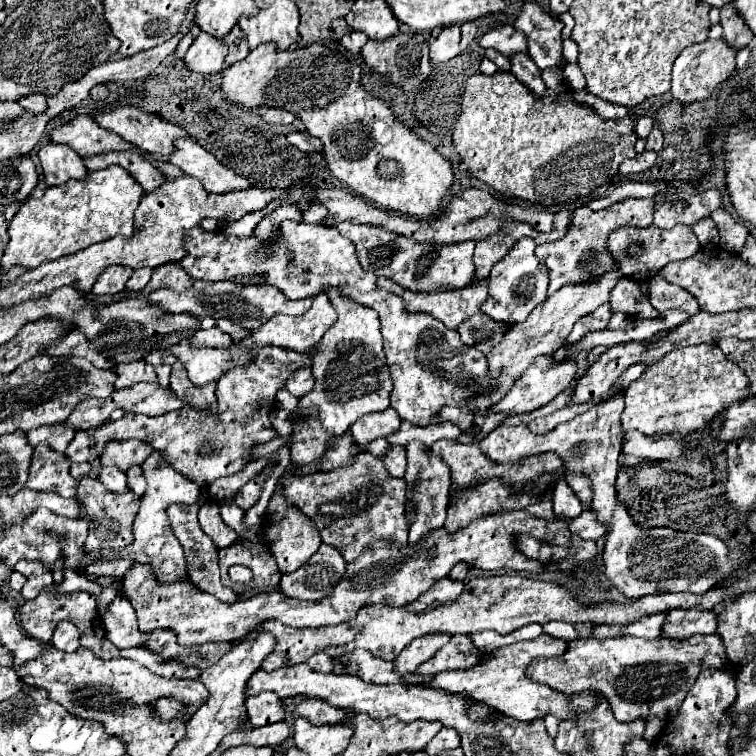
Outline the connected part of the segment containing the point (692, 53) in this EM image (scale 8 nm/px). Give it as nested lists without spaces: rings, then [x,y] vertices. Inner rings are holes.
[[[723,39],[703,41],[699,45],[685,49],[673,63],[671,97],[679,103],[693,103],[693,101],[707,99],[713,93],[713,89],[735,71],[735,55],[737,51],[731,49]]]

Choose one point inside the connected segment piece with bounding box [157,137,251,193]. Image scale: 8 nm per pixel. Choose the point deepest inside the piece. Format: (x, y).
(189, 156)

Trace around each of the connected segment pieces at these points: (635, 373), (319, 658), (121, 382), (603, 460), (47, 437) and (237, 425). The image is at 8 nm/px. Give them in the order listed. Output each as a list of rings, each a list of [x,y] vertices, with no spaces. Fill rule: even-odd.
[[[633,365],[633,367],[627,367],[627,369],[625,369],[625,373],[623,373],[623,375],[617,379],[617,381],[619,381],[619,387],[627,389],[627,385],[629,385],[631,381],[639,379],[643,371],[645,371],[645,367],[641,367],[641,365]]]
[[[323,652],[316,653],[308,660],[308,665],[320,673],[329,673],[333,671],[332,659]]]
[[[133,361],[127,365],[119,365],[119,367],[115,367],[115,371],[119,373],[119,379],[115,381],[115,389],[125,389],[139,381],[145,381],[145,383],[157,381],[153,365],[149,365],[145,361]]]
[[[617,393],[601,403],[597,403],[587,412],[577,415],[567,423],[561,423],[557,429],[537,435],[527,429],[527,425],[517,427],[499,427],[491,431],[487,437],[479,441],[481,451],[499,465],[513,465],[521,459],[527,459],[529,455],[537,453],[555,453],[563,461],[563,467],[569,473],[583,473],[591,479],[593,489],[593,501],[591,509],[597,515],[599,523],[605,523],[605,549],[603,549],[603,561],[605,561],[605,575],[607,579],[625,595],[631,599],[637,599],[641,595],[653,595],[653,593],[667,593],[667,591],[689,591],[703,595],[711,587],[717,585],[721,579],[721,571],[713,571],[713,575],[681,575],[681,563],[685,563],[685,531],[675,531],[671,527],[641,527],[633,521],[633,517],[627,513],[627,507],[621,503],[615,479],[619,471],[619,453],[621,453],[621,425],[619,417],[625,407],[623,393]]]
[[[61,423],[53,425],[53,427],[37,427],[33,431],[29,431],[27,441],[31,447],[37,447],[41,443],[49,443],[49,447],[53,447],[53,451],[61,451],[65,453],[65,449],[69,447],[69,441],[73,439],[75,431],[63,427]]]
[[[261,347],[257,351],[255,361],[249,367],[235,367],[227,371],[217,383],[217,403],[219,413],[197,411],[197,409],[181,409],[171,411],[159,417],[147,415],[123,415],[115,423],[107,423],[105,427],[93,431],[95,441],[95,457],[101,455],[105,443],[109,439],[141,439],[153,445],[155,451],[161,451],[163,457],[175,465],[185,477],[195,483],[213,483],[223,475],[233,475],[247,465],[249,447],[255,443],[265,443],[275,437],[275,429],[269,421],[271,411],[277,401],[275,395],[285,387],[285,381],[299,367],[309,367],[313,361],[311,353],[297,353],[281,347]],[[209,445],[213,451],[209,455],[201,455],[201,447]]]

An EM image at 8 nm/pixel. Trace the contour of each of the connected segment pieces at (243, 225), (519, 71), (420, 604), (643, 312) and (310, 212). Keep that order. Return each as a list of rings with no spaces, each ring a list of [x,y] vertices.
[[[271,203],[269,205],[269,209],[267,211],[259,211],[259,213],[249,213],[249,215],[245,215],[245,217],[241,217],[241,219],[237,219],[237,221],[233,221],[233,223],[229,223],[229,225],[225,225],[221,231],[225,231],[225,235],[237,235],[237,237],[249,237],[251,233],[253,233],[253,229],[257,227],[257,223],[269,213],[269,211],[273,211],[277,207],[277,203]]]
[[[513,55],[511,57],[511,73],[521,83],[525,83],[525,87],[529,87],[533,91],[533,95],[545,97],[547,87],[541,79],[541,71],[537,71],[537,65],[529,59],[529,55]]]
[[[449,577],[445,579],[437,579],[437,583],[433,583],[433,587],[429,587],[429,591],[425,591],[421,597],[417,597],[413,603],[407,603],[405,609],[409,611],[417,611],[421,613],[425,607],[433,605],[433,603],[445,603],[445,601],[453,601],[461,595],[465,583],[463,581],[453,581]]]
[[[621,279],[621,283],[613,287],[609,303],[613,313],[621,311],[631,319],[657,319],[657,311],[649,303],[649,297],[641,293],[639,285],[629,279]]]
[[[311,205],[311,207],[305,211],[303,217],[305,217],[307,223],[319,223],[325,215],[327,215],[327,209],[325,209],[325,207],[321,207],[321,205],[315,205],[315,207],[313,207],[313,205]]]

